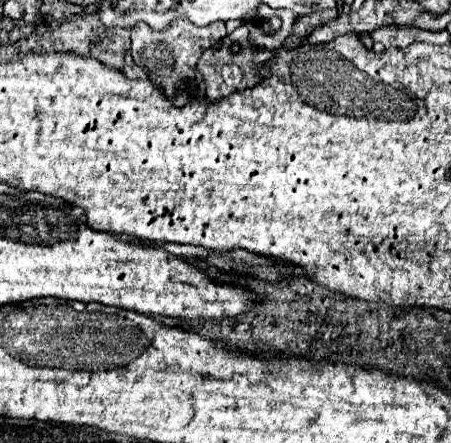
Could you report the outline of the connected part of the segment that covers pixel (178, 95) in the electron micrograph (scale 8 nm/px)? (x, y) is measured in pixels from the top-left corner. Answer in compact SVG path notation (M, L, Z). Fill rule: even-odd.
M177 18L169 28L153 30L149 24L139 22L131 28L131 56L133 62L155 82L159 84L165 94L173 100L173 104L181 106L187 102L189 92L197 88L195 78L195 64L205 48L217 44L225 36L225 24L207 24L207 26L195 26L187 18ZM185 82L189 84L189 92L177 92L177 86Z

